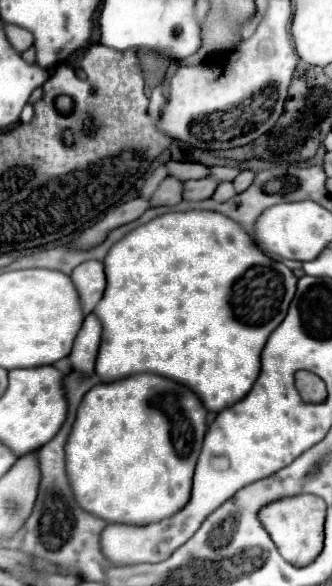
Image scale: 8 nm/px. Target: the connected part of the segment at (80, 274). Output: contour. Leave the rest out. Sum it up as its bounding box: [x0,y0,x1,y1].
[70,260,106,314]

